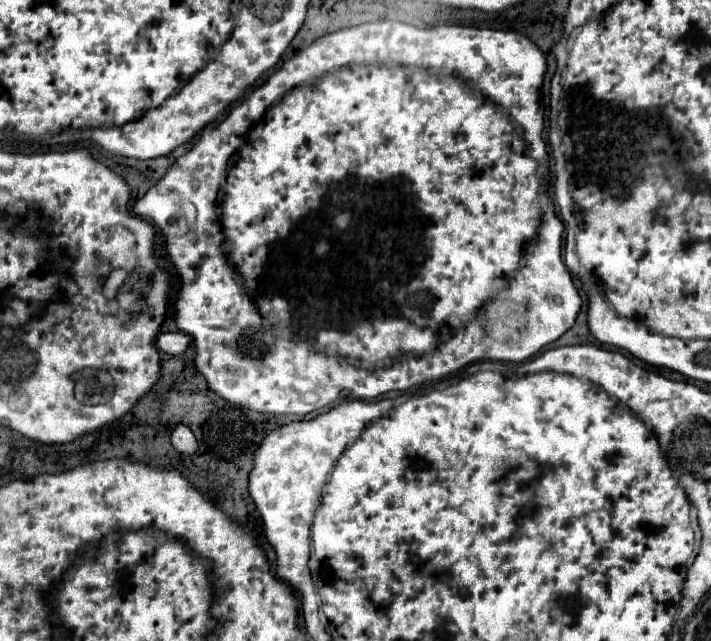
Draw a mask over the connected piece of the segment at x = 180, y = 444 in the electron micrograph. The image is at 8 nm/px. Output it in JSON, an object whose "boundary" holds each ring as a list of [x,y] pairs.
{"boundary":[[[177,425],[173,429],[171,443],[179,453],[195,453],[197,451],[197,439],[193,437],[193,433],[187,425]]]}

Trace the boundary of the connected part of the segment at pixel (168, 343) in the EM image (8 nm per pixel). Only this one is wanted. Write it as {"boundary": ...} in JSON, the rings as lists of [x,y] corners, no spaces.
{"boundary":[[[161,333],[157,337],[157,347],[169,355],[181,355],[189,349],[191,337],[185,333]]]}

